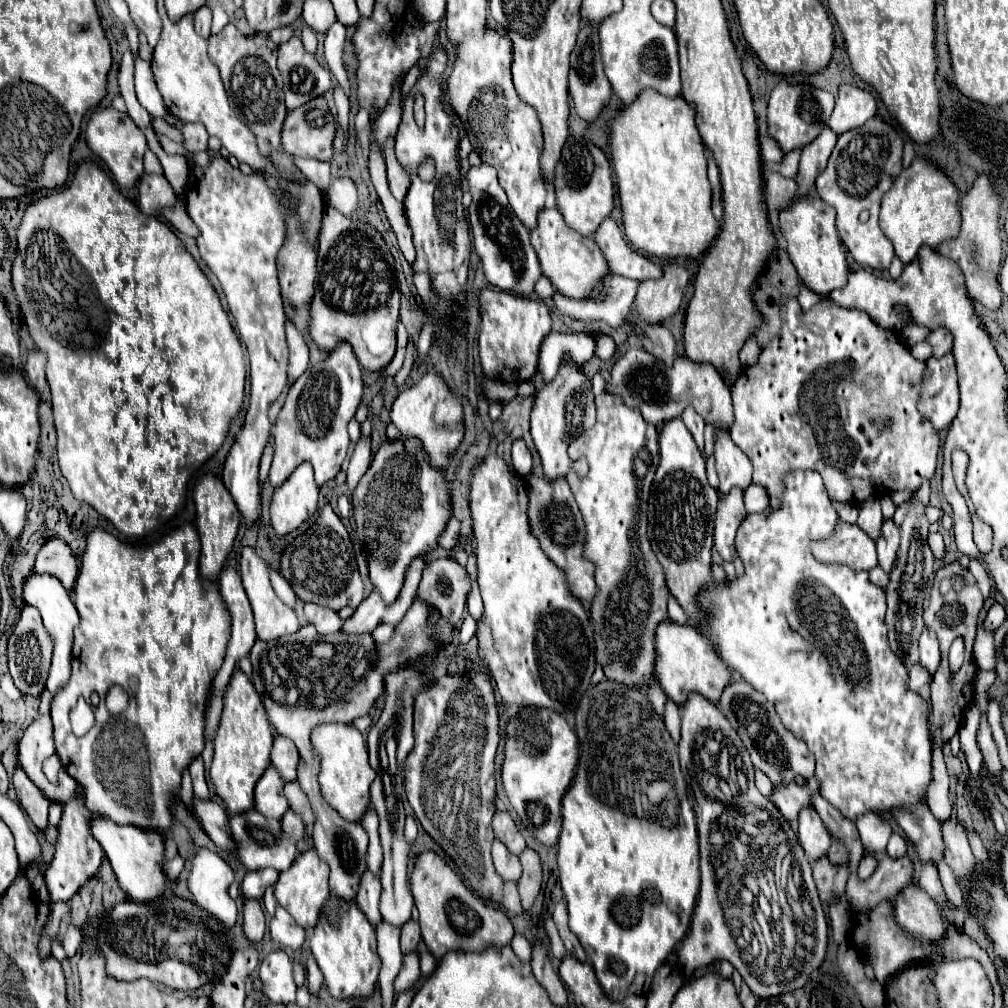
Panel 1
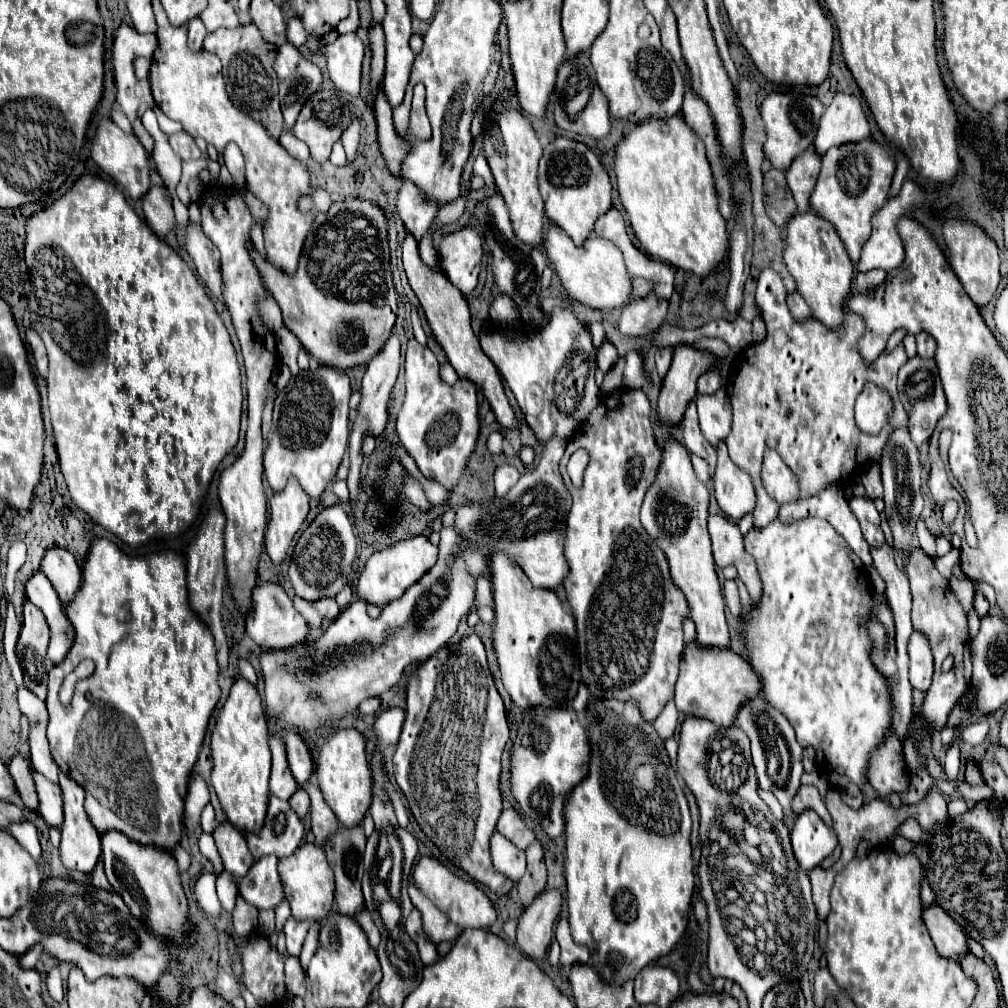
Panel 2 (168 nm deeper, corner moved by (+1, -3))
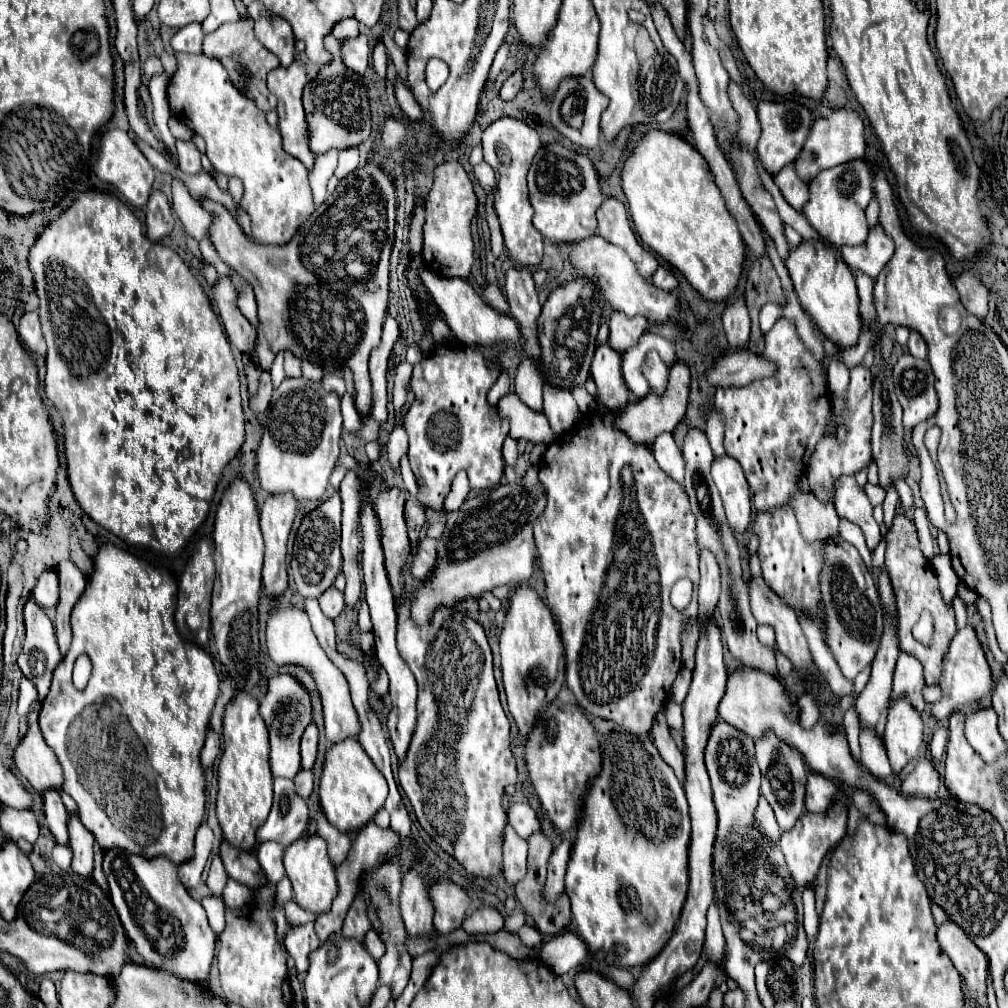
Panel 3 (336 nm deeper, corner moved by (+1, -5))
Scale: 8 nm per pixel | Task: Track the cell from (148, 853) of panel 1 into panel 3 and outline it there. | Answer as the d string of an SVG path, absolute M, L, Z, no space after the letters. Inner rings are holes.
M110 849L104 853L104 873L128 941L144 961L154 965L154 969L174 973L178 979L206 987L214 959L216 933L208 925L202 905L194 901L180 883L176 865L166 857L146 859L122 849Z

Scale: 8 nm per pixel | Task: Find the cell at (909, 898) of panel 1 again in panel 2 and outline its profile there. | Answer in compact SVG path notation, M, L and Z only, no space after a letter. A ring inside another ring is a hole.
M938 903L922 909L922 921L940 955L958 957L968 951L964 931L960 931L960 925L952 917L948 917L946 911L938 907Z

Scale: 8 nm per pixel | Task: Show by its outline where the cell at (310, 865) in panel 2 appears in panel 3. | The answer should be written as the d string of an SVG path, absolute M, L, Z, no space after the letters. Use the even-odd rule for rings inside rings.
M306 835L300 837L300 841L294 841L284 851L284 867L292 881L294 889L294 901L300 903L304 909L320 915L326 913L334 901L334 895L338 895L334 865L326 853L326 841L320 835Z

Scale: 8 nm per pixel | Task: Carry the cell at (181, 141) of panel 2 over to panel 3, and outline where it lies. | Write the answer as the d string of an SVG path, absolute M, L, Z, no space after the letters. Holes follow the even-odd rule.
M176 141L176 151L178 151L178 163L180 169L188 175L196 175L202 171L200 165L200 151L192 141Z

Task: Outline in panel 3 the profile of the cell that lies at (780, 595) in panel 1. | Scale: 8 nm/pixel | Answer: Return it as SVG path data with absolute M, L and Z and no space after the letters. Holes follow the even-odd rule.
M784 505L776 511L758 513L754 519L754 533L760 537L758 547L758 559L762 565L762 571L766 573L768 585L774 589L776 595L782 597L786 605L790 605L796 611L808 611L814 615L820 615L820 569L822 569L822 541L806 543L800 535L796 515L794 511Z

